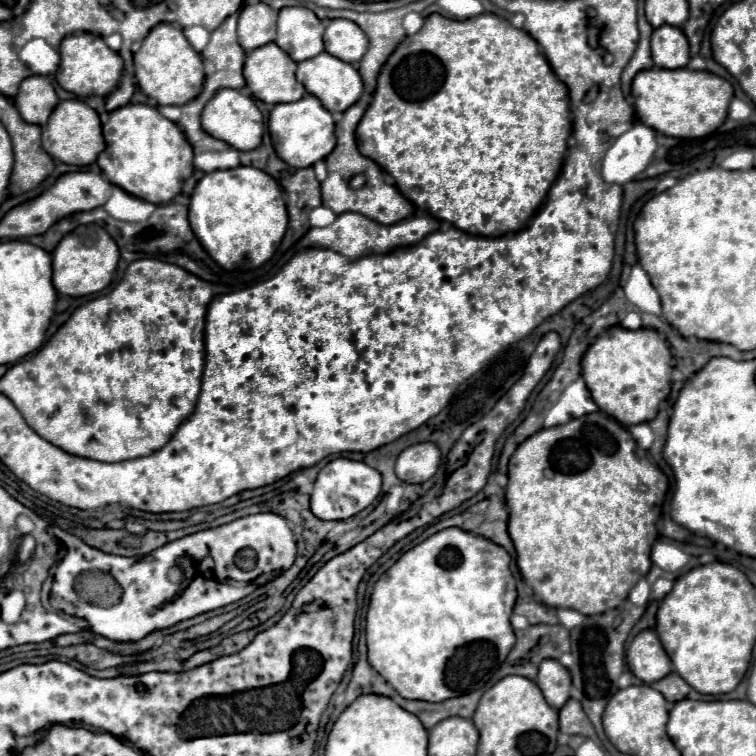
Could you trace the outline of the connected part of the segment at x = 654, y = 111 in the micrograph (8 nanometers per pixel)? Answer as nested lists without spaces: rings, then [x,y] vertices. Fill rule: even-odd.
[[[650,68],[634,76],[632,96],[636,100],[634,106],[642,124],[648,124],[650,128],[664,136],[704,138],[726,120],[734,90],[728,80],[706,70],[698,72],[688,68],[678,70]]]

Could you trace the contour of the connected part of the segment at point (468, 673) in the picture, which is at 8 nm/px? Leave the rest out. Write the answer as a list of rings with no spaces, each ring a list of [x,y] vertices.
[[[446,528],[402,554],[374,584],[366,614],[368,662],[408,700],[440,702],[474,692],[488,682],[492,670],[500,668],[512,644],[516,644],[510,626],[514,602],[516,582],[510,572],[510,554],[488,538],[460,528]]]

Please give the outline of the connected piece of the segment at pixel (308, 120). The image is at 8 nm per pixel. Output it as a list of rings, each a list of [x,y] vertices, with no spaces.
[[[306,94],[302,100],[296,100],[292,104],[276,104],[274,110],[270,112],[268,130],[270,130],[276,154],[288,166],[294,166],[294,168],[308,168],[318,160],[324,160],[336,146],[332,114],[320,104],[316,96],[310,96],[310,94]]]

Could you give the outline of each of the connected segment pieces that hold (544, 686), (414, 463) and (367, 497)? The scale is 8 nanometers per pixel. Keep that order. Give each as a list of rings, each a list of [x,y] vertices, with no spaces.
[[[544,660],[540,664],[536,684],[552,708],[562,708],[570,698],[570,672],[558,660]]]
[[[420,442],[408,446],[400,452],[396,460],[396,476],[408,484],[422,484],[436,474],[440,460],[440,448],[434,442]]]
[[[336,458],[320,470],[314,482],[314,492],[310,496],[310,510],[320,520],[346,520],[370,506],[378,498],[380,488],[382,480],[374,468],[368,464],[356,464],[348,458]]]

